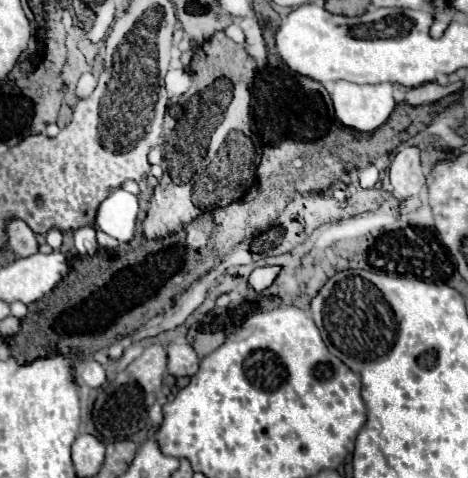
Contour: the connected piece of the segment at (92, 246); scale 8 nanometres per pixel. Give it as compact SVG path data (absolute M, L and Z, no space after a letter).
M80 227L80 229L76 229L74 231L74 247L76 247L76 254L94 255L98 251L94 227Z

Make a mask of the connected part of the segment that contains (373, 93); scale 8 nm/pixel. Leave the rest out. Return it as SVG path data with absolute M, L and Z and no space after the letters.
M336 81L332 89L332 101L338 121L362 133L378 129L396 107L390 83L356 85L348 81Z

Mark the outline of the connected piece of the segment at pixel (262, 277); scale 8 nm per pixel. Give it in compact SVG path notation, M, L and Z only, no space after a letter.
M280 265L256 267L256 269L250 273L250 277L248 277L248 287L254 289L256 293L262 293L262 291L266 291L266 289L274 283L274 279L278 277L280 271L282 271Z

